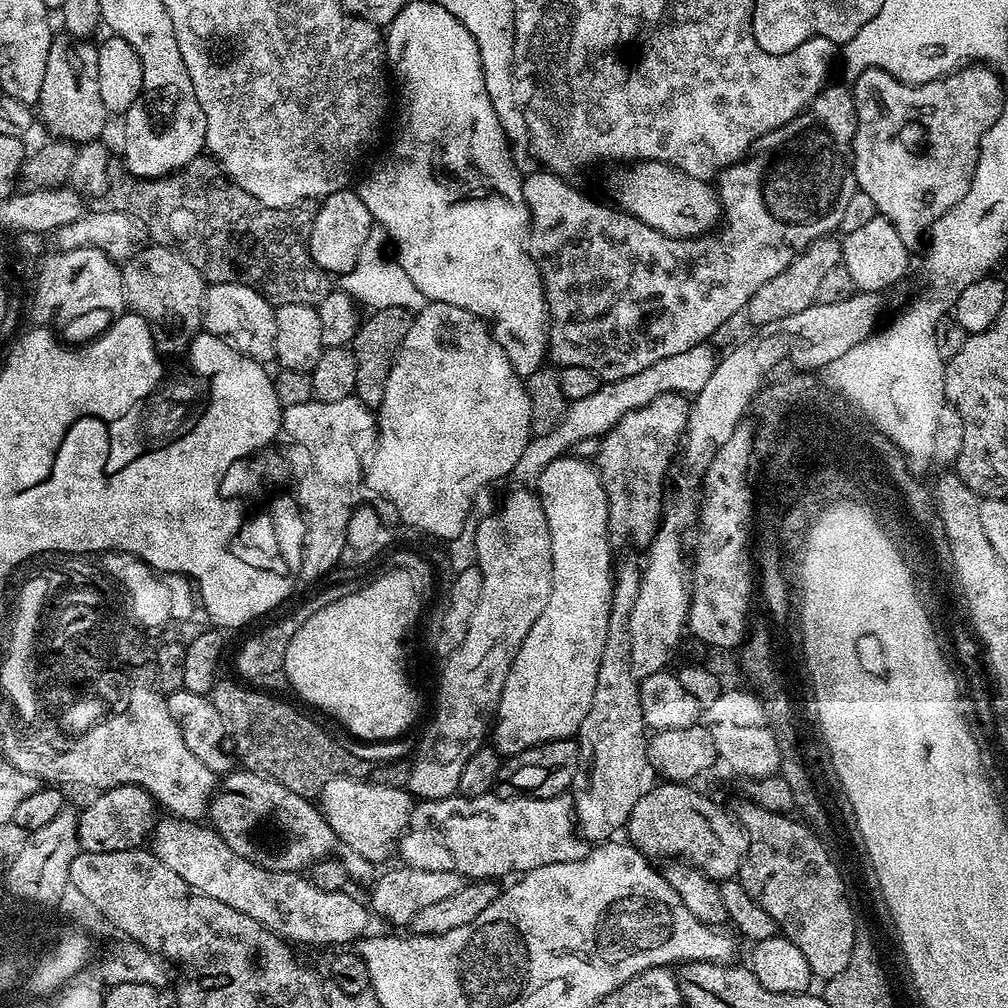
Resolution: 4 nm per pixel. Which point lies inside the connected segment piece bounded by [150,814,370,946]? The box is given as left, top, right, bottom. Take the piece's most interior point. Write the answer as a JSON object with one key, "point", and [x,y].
{"point":[286,903]}

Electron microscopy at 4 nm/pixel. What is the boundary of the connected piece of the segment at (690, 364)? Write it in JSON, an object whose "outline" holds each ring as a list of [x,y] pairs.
{"outline":[[[705,342],[698,346],[690,346],[690,350],[682,350],[682,354],[673,354],[670,358],[662,358],[662,362],[654,362],[654,366],[646,366],[646,370],[638,370],[638,374],[630,374],[621,380],[601,383],[601,388],[585,394],[581,400],[567,405],[560,425],[544,436],[529,439],[522,458],[518,458],[518,466],[514,473],[515,479],[535,481],[540,471],[551,460],[561,459],[567,448],[580,444],[583,440],[595,441],[603,438],[626,414],[646,406],[654,398],[665,396],[668,392],[677,394],[695,394],[709,381],[717,361],[712,358],[711,343]]]}

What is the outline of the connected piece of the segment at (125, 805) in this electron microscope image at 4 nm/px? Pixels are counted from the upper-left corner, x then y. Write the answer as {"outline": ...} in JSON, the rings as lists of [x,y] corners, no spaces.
{"outline":[[[123,784],[117,788],[106,788],[88,809],[79,813],[76,834],[81,849],[85,852],[113,852],[138,848],[145,843],[154,824],[154,801],[144,788],[134,784]]]}

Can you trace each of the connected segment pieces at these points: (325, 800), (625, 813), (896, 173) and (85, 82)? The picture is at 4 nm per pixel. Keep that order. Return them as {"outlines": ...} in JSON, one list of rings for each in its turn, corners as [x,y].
{"outlines":[[[[335,776],[322,786],[318,793],[318,807],[323,812],[330,830],[338,834],[350,850],[362,854],[362,858],[373,862],[388,856],[388,847],[395,845],[408,826],[408,814],[414,807],[414,800],[405,789],[387,789],[369,783],[367,779],[353,779],[351,776]]],[[[624,560],[614,568],[612,585],[612,605],[610,622],[606,622],[606,646],[602,646],[602,662],[598,662],[598,682],[594,682],[594,702],[590,702],[590,714],[582,718],[578,733],[578,766],[572,779],[570,795],[574,823],[579,835],[588,842],[604,842],[616,831],[623,829],[630,818],[630,810],[638,803],[638,798],[654,786],[656,775],[648,762],[648,741],[646,725],[640,706],[640,685],[632,677],[630,670],[630,610],[634,610],[634,601],[638,598],[641,565],[632,560]]],[[[968,64],[937,80],[919,85],[904,84],[892,77],[890,73],[882,71],[881,68],[867,68],[855,77],[853,84],[856,85],[851,85],[850,91],[856,107],[856,133],[852,139],[852,173],[856,175],[857,189],[870,196],[877,213],[892,223],[894,230],[898,232],[898,238],[902,238],[906,247],[910,250],[916,250],[920,244],[920,239],[923,236],[925,239],[926,233],[931,229],[935,220],[942,218],[942,214],[946,214],[946,210],[953,208],[966,194],[966,190],[970,190],[970,182],[974,178],[974,170],[977,168],[981,138],[1001,116],[1002,106],[1006,103],[1002,84],[999,78],[988,69],[988,66],[982,64]]],[[[75,38],[53,39],[50,54],[46,58],[46,72],[42,74],[40,87],[40,120],[53,132],[53,137],[77,146],[97,139],[96,136],[110,120],[110,114],[102,106],[98,94],[97,45]]]]}

